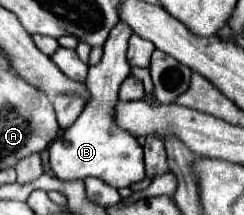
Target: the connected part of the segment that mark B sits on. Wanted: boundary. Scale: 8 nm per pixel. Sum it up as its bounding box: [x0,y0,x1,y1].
[49,21,145,189]

